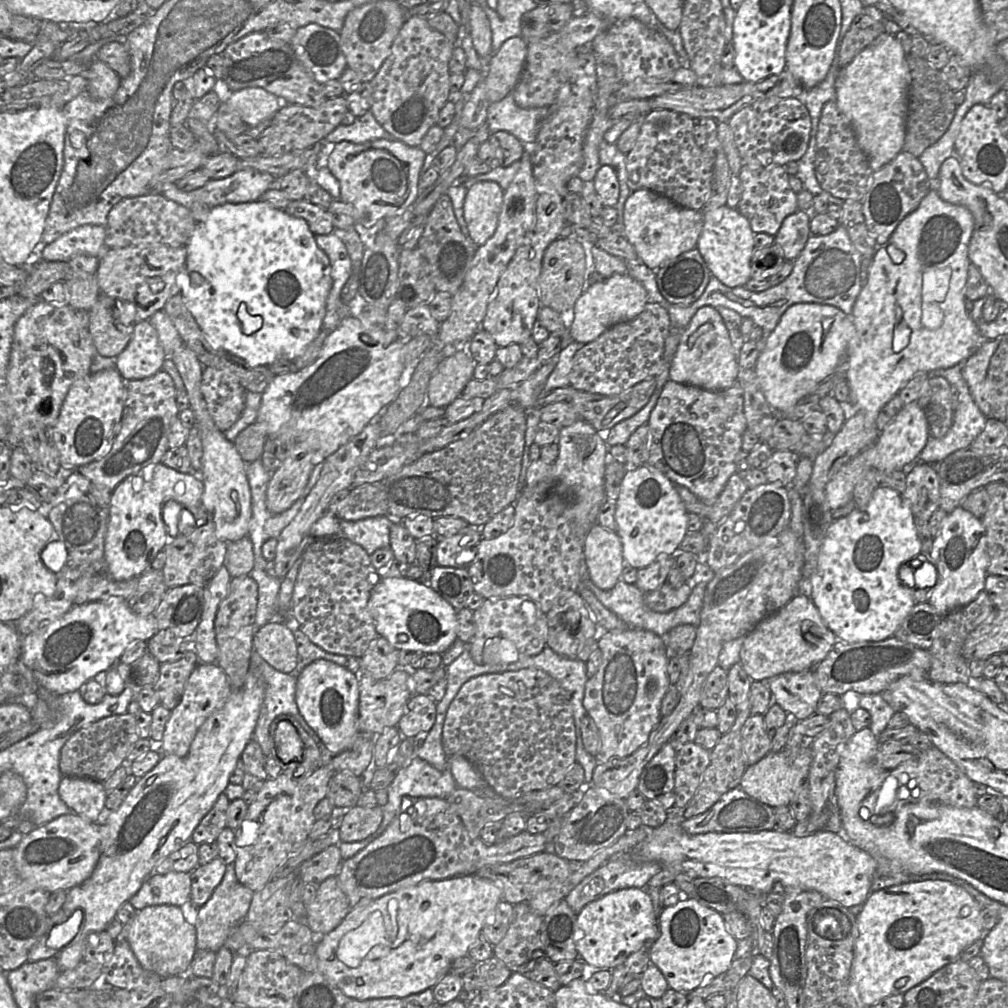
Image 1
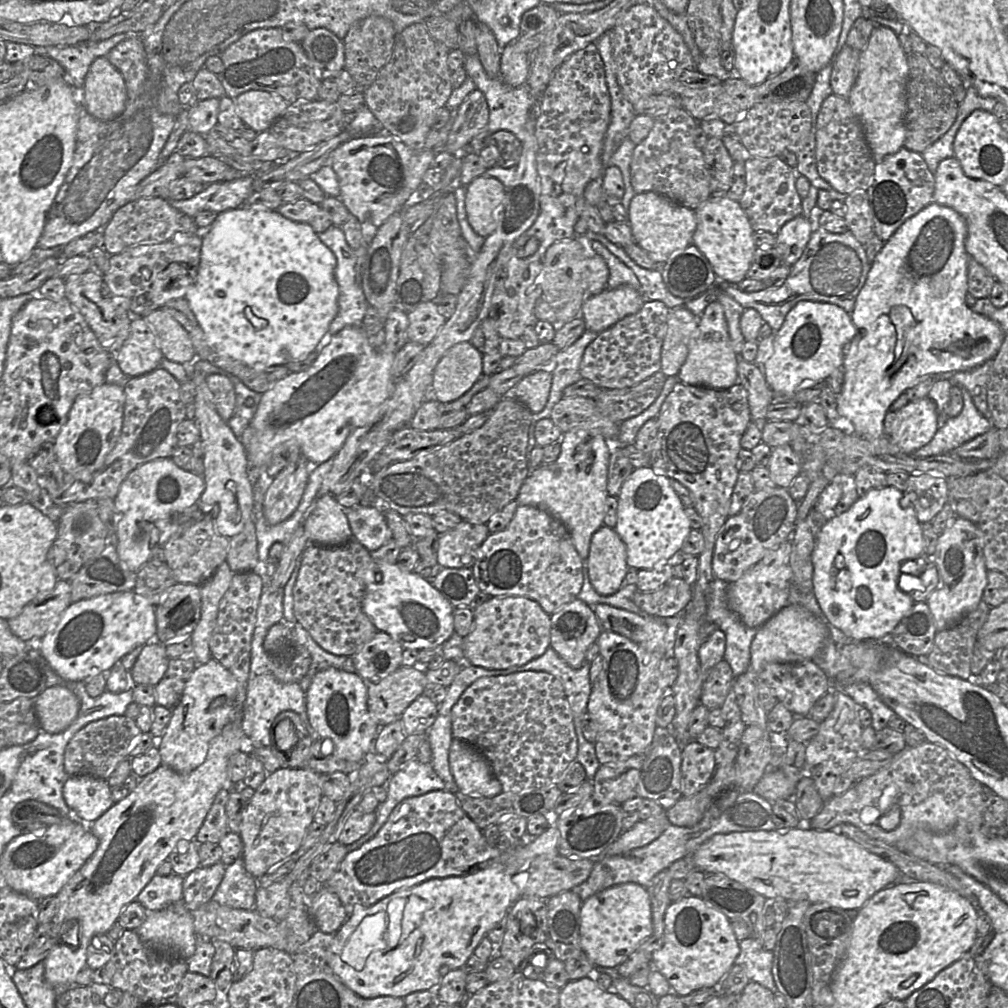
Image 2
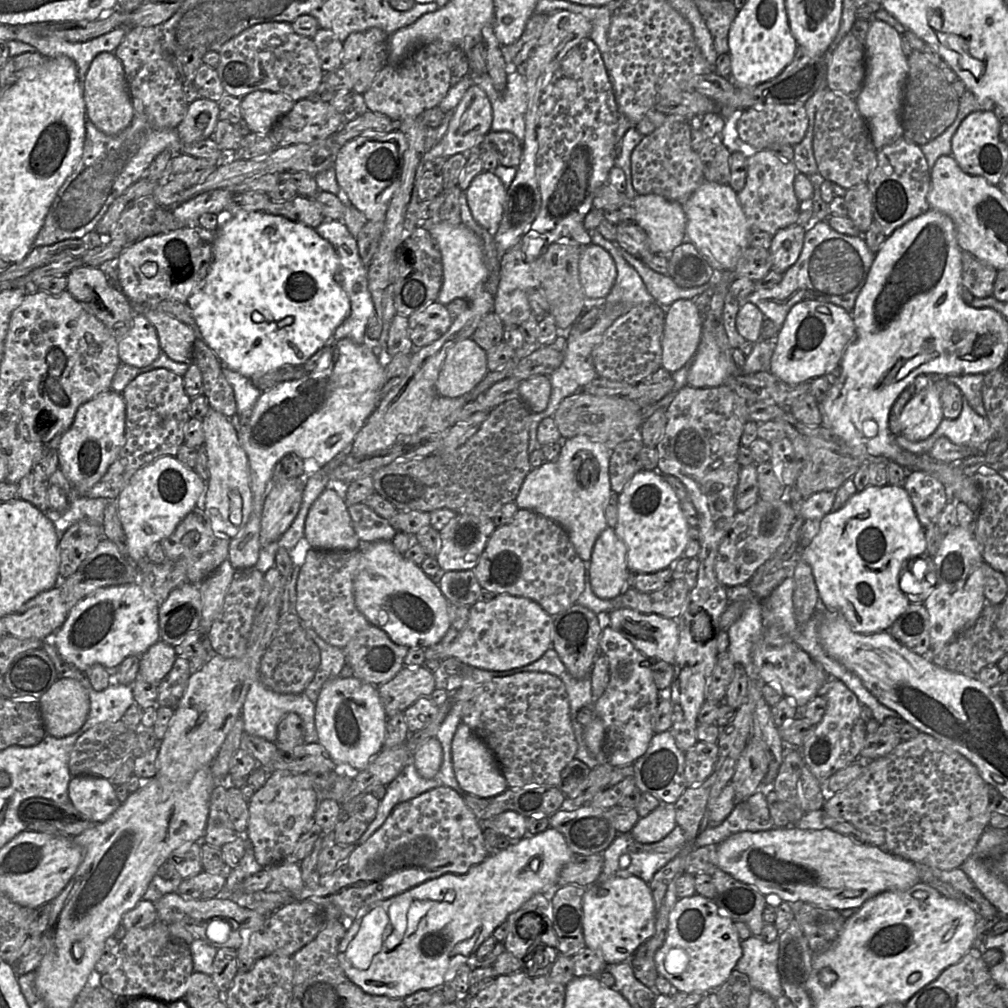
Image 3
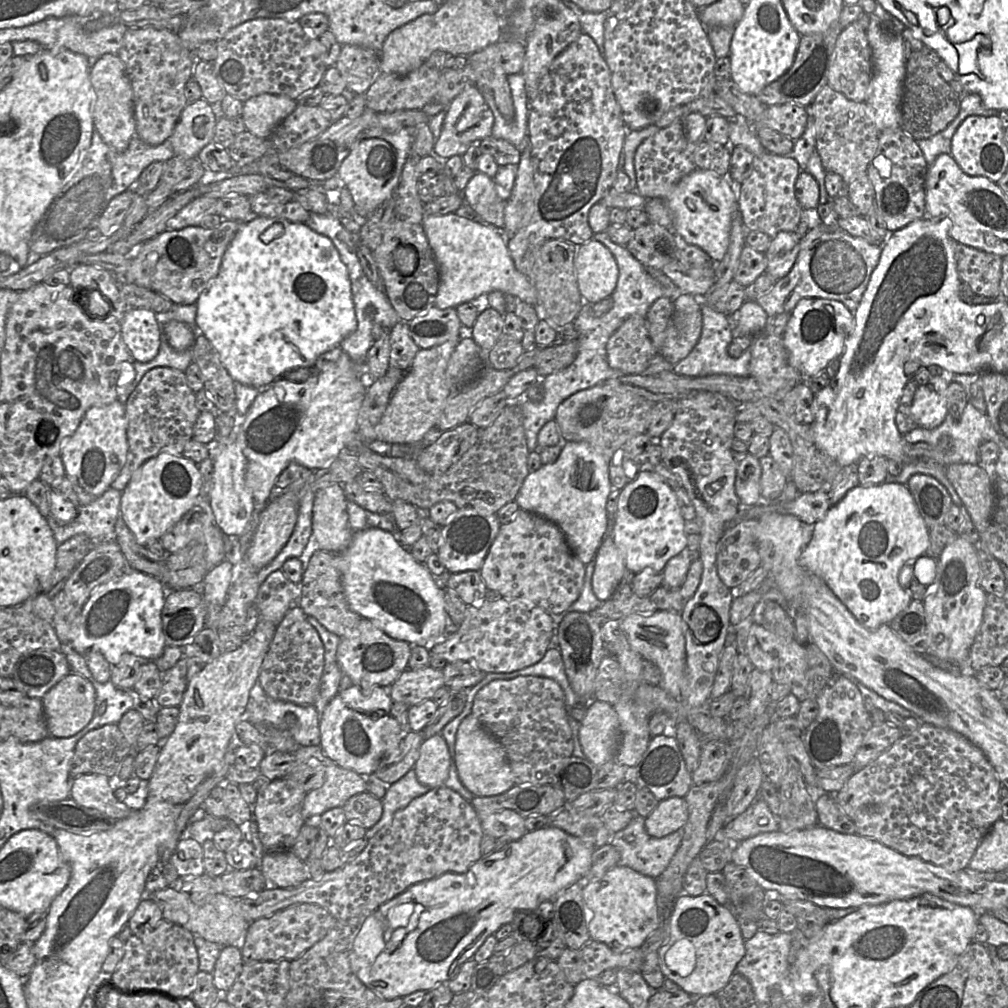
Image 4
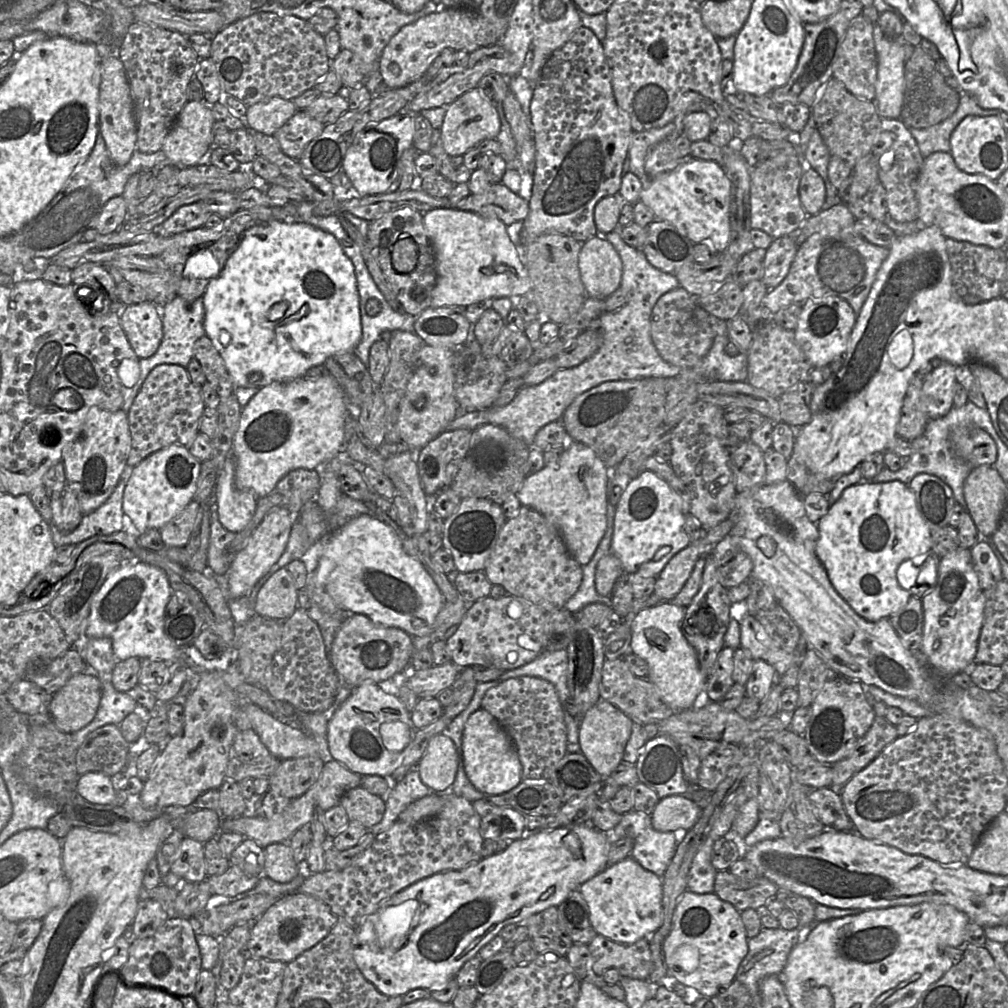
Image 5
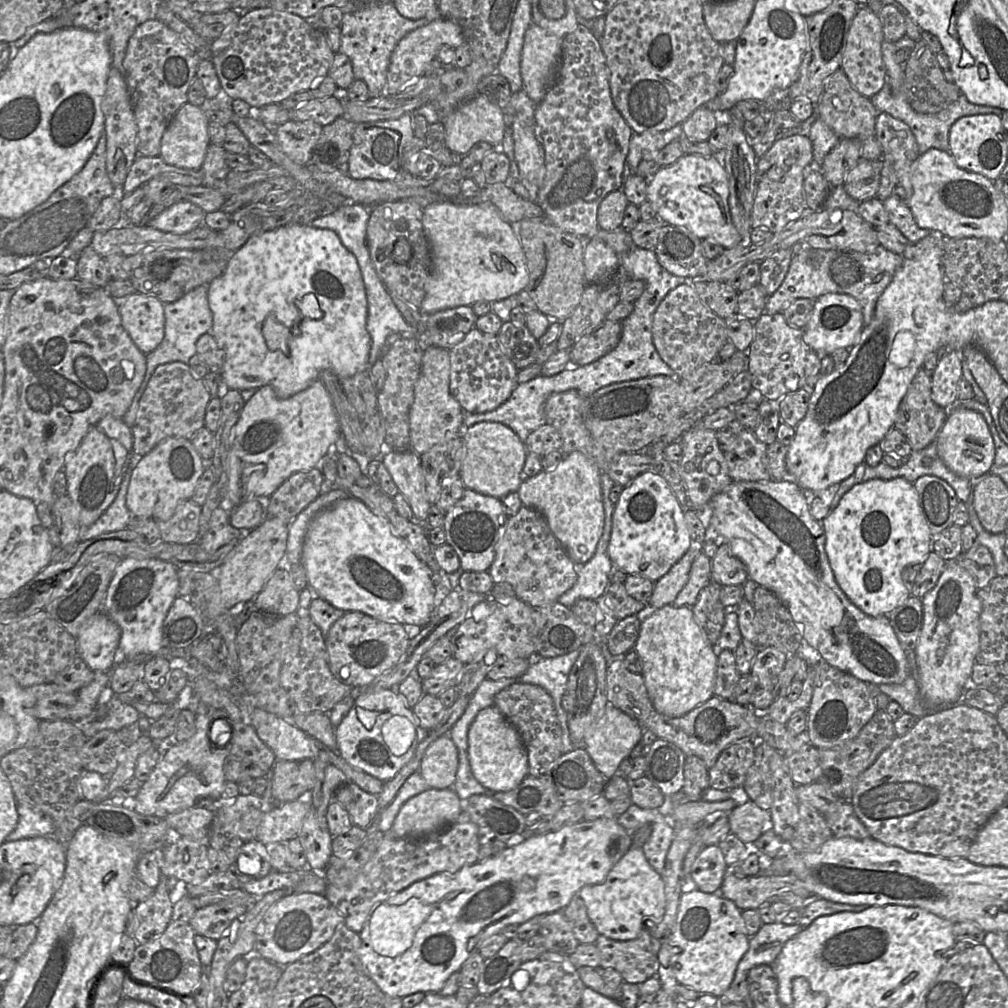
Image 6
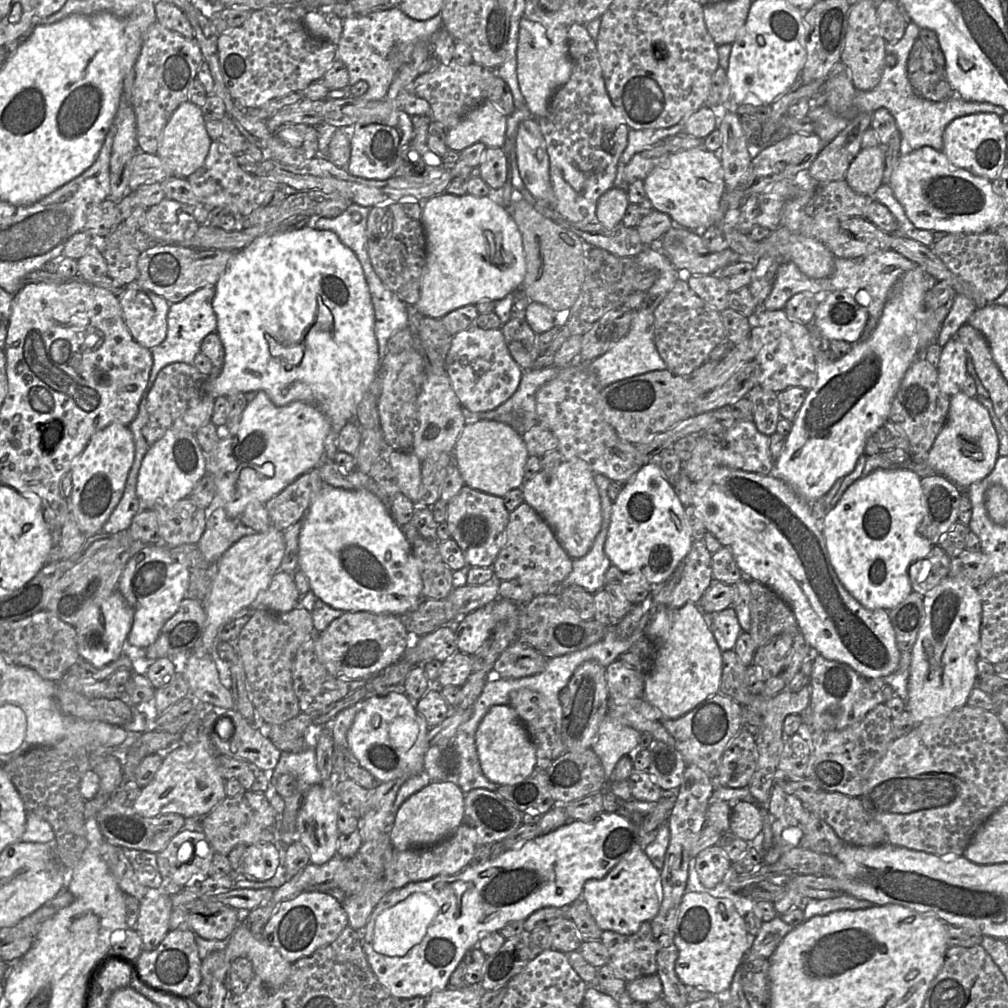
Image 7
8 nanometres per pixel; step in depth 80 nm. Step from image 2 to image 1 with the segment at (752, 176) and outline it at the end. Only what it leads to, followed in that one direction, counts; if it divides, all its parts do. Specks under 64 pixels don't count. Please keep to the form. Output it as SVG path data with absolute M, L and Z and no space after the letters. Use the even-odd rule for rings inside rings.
M742 165L739 173L742 195L736 208L748 220L754 233L775 236L782 221L798 210L796 193L791 189L788 177L789 174L780 165Z

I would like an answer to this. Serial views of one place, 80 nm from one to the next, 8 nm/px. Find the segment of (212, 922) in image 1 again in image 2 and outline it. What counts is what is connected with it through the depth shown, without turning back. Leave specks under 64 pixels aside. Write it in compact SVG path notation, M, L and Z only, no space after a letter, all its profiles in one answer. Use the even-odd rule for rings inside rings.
M242 857L226 866L224 877L212 900L235 909L252 910L257 881L245 868Z

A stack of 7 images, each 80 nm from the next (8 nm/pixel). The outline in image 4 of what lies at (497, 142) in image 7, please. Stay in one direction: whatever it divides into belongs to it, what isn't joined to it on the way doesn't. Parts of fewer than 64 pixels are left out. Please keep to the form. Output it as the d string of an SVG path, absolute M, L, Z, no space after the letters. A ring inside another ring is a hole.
M476 86L466 87L446 108L446 116L439 137L435 140L433 153L448 159L463 155L471 146L492 135L494 116L483 94Z

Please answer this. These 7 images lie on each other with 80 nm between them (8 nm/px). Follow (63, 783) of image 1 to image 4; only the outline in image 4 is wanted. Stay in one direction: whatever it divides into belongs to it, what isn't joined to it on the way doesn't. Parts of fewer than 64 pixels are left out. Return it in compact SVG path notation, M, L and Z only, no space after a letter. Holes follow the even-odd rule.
M81 774L70 780L70 797L83 807L101 812L111 821L124 819L135 810L117 800L115 783L102 774Z

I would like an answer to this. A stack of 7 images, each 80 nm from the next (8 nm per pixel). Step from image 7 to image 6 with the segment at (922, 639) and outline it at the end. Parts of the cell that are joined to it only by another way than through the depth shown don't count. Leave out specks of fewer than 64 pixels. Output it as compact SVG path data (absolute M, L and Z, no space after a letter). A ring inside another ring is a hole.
M956 560L947 561L935 587L924 595L923 626L916 647L917 679L929 709L962 702L980 646L982 602L972 575Z

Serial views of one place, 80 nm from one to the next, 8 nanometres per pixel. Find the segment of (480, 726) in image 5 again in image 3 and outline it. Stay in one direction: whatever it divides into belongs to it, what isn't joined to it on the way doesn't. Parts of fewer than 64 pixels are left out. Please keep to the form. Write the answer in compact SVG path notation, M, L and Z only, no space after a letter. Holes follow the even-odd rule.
M460 722L452 740L452 763L455 777L465 793L480 798L497 796L507 790L503 776L492 751L466 724Z

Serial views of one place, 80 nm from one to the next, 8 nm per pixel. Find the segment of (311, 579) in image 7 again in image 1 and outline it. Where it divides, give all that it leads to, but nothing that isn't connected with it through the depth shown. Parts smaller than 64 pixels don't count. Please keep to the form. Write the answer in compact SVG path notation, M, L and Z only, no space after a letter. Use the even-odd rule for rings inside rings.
M386 567L377 569L381 579L373 587L368 601L368 610L378 635L399 650L442 654L458 639L455 608L432 587L408 577L387 577L385 569ZM400 634L406 634L408 640L400 642Z

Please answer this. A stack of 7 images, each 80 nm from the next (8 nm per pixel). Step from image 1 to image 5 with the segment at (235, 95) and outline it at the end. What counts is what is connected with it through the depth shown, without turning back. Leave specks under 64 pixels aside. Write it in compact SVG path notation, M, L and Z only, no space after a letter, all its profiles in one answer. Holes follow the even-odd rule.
M280 97L267 98L247 107L245 127L271 136L296 111L298 111L297 107L290 100L285 100Z

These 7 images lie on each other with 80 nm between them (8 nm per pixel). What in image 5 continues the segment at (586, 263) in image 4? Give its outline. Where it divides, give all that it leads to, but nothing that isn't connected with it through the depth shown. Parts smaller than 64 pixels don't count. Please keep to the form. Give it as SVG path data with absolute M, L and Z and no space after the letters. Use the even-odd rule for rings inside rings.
M603 235L582 243L579 269L590 297L605 300L620 288L622 260L615 247Z

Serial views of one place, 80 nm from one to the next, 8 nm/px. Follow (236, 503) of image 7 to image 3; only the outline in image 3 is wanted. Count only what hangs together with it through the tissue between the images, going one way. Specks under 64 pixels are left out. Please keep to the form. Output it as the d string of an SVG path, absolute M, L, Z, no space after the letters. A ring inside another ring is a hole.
M343 338L329 347L314 370L303 378L285 381L261 392L249 420L237 431L248 457L253 505L261 505L263 509L274 466L286 454L294 453L303 460L313 459L322 467L351 445L380 401L385 365L366 345Z

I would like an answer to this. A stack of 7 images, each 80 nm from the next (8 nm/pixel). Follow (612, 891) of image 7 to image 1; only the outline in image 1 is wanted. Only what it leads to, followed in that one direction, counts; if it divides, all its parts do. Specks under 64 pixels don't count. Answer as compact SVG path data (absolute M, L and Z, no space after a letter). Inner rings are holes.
M645 888L619 889L588 903L577 914L575 945L589 970L612 970L629 955L659 936L659 923L650 895Z

